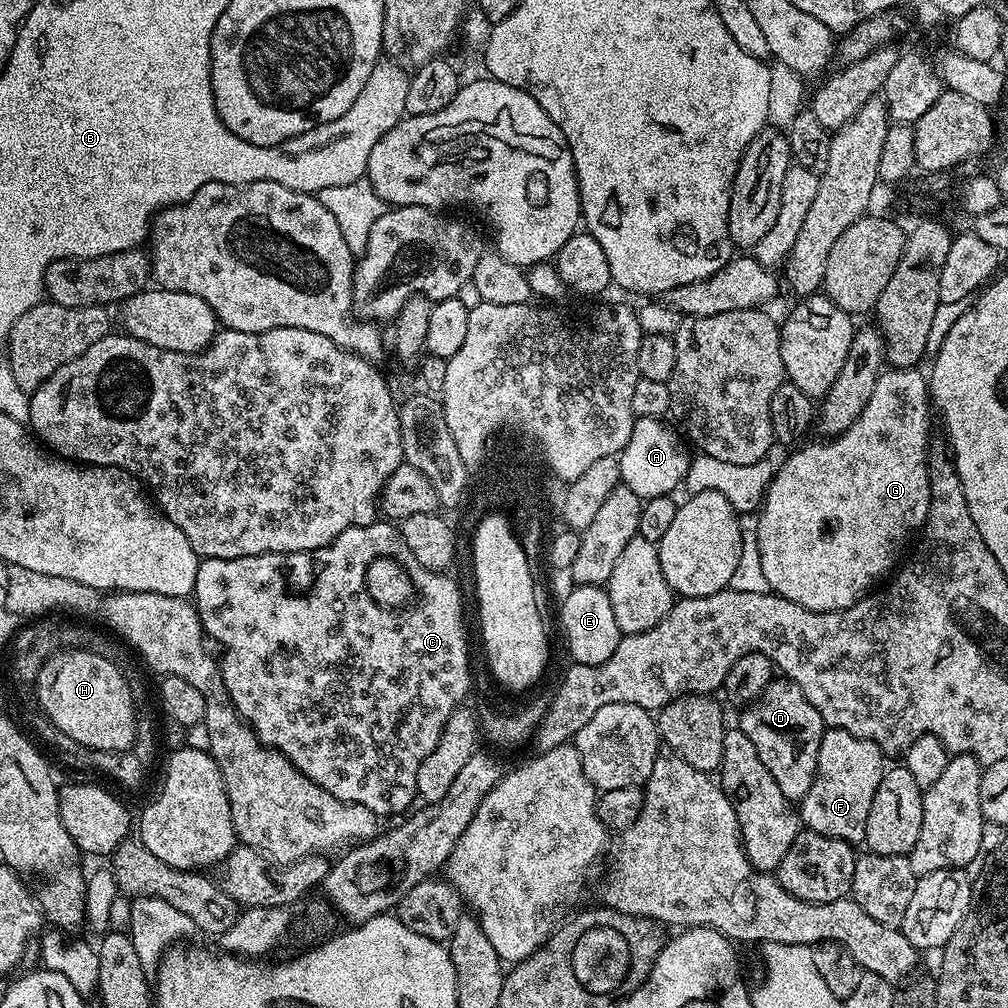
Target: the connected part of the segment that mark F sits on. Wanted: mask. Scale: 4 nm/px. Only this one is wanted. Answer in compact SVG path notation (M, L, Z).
M828 728L818 750L818 766L814 774L814 782L798 804L801 825L809 832L817 832L835 840L844 840L853 846L863 845L866 818L870 818L870 802L874 802L874 790L878 790L878 782L882 782L886 771L884 760L886 760L885 753L881 752L880 747L874 742L866 738L858 738L846 730Z

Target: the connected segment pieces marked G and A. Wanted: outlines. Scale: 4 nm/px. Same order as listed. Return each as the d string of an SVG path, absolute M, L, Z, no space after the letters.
M889 367L881 372L878 382L874 386L874 394L870 394L870 402L866 402L866 406L860 417L854 422L854 426L850 426L840 436L825 439L823 441L825 444L805 443L800 446L805 446L805 448L797 447L795 449L797 452L793 451L789 455L784 465L778 470L776 477L768 483L768 491L764 493L764 502L758 509L757 544L758 550L761 552L762 574L765 575L769 589L777 596L815 612L837 612L843 608L854 606L863 596L869 595L897 567L896 559L899 558L900 551L907 546L908 539L912 535L913 539L923 529L924 523L928 521L928 511L930 510L930 474L928 473L930 384L925 373L923 376L920 371L919 367Z
M661 418L633 419L630 442L626 442L618 457L622 483L634 490L634 494L638 494L644 502L659 496L672 496L675 488L679 489L683 485L688 473L690 452L684 449L685 441L679 431L676 433L670 425L664 423L668 422Z

